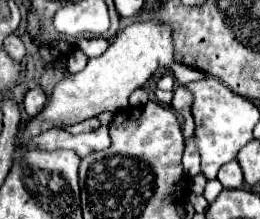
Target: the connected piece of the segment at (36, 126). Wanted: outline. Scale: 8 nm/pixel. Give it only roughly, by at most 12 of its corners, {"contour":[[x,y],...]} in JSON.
{"contour":[[128,23],[100,57],[58,81],[20,145],[128,107],[174,71],[170,25]]}

